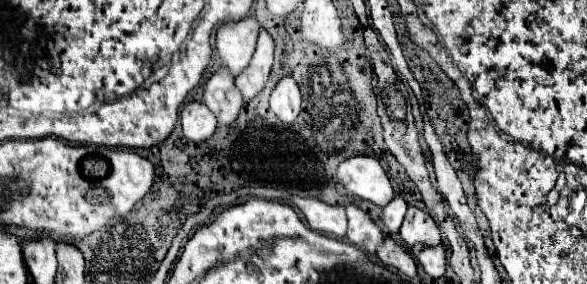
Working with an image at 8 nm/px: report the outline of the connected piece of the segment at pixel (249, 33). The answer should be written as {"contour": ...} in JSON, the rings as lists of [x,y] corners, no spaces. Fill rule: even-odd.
{"contour":[[[254,17],[240,19],[238,23],[226,23],[216,33],[216,51],[222,67],[230,69],[236,79],[250,63],[258,39],[258,21]]]}

